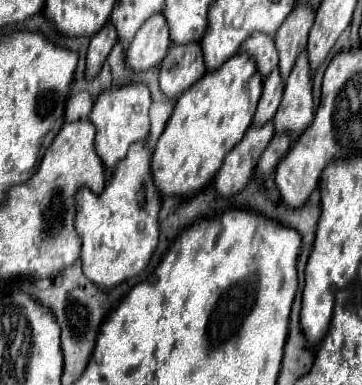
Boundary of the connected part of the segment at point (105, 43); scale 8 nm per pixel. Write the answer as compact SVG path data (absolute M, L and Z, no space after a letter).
M108 22L98 34L92 36L90 48L88 48L88 58L86 58L86 62L88 62L86 74L88 76L94 76L100 72L104 60L108 58L108 54L116 42L118 42L118 34L116 34L116 28L112 22Z

